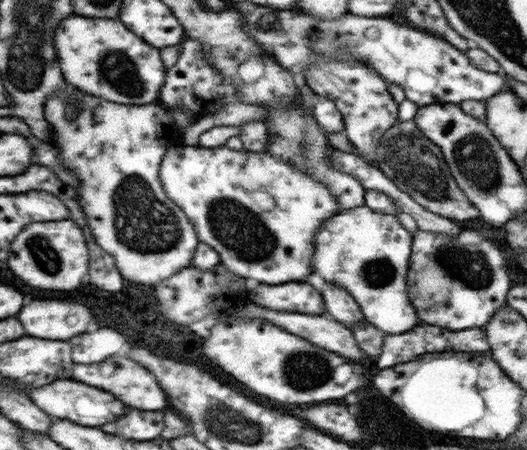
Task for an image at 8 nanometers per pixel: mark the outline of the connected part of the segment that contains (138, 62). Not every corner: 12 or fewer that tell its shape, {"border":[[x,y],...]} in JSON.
{"border":[[116,19],[58,24],[63,76],[118,104],[150,104],[160,52]]}

